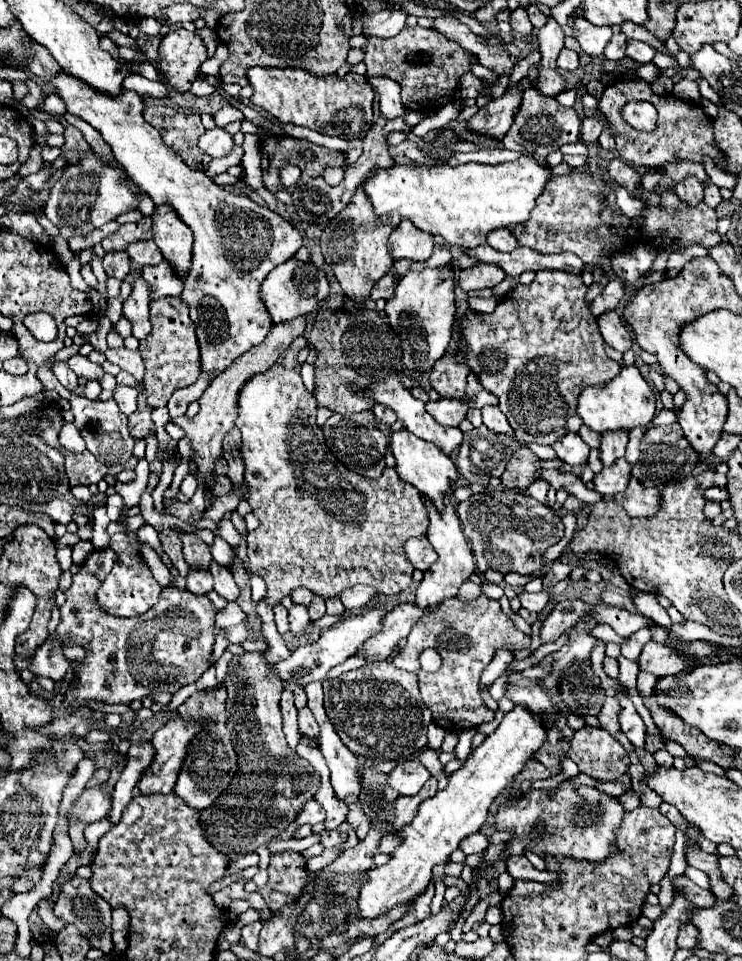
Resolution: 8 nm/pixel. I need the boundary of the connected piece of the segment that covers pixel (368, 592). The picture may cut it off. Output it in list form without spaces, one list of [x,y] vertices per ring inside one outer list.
[[[355,585],[355,587],[351,587],[351,589],[347,589],[347,591],[341,593],[341,601],[343,601],[345,609],[353,611],[353,609],[365,607],[375,595],[377,595],[375,589],[369,589],[365,585]]]

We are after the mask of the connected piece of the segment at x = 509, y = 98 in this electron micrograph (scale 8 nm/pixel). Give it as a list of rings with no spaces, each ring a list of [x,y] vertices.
[[[523,77],[521,81],[517,81],[513,87],[505,89],[505,93],[493,101],[489,101],[485,107],[481,107],[469,121],[467,127],[471,131],[495,137],[495,139],[503,139],[503,135],[509,131],[509,127],[513,125],[513,117],[517,113],[517,109],[521,107],[521,95],[533,87],[529,77]]]

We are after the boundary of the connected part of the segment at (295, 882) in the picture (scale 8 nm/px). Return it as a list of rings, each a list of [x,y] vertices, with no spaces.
[[[273,853],[269,863],[269,881],[259,889],[267,907],[279,913],[285,905],[295,903],[309,883],[307,859],[301,853]]]

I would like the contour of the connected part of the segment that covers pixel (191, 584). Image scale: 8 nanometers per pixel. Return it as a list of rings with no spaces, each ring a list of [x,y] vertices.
[[[189,569],[185,581],[191,593],[209,593],[213,589],[213,577],[207,569]]]

